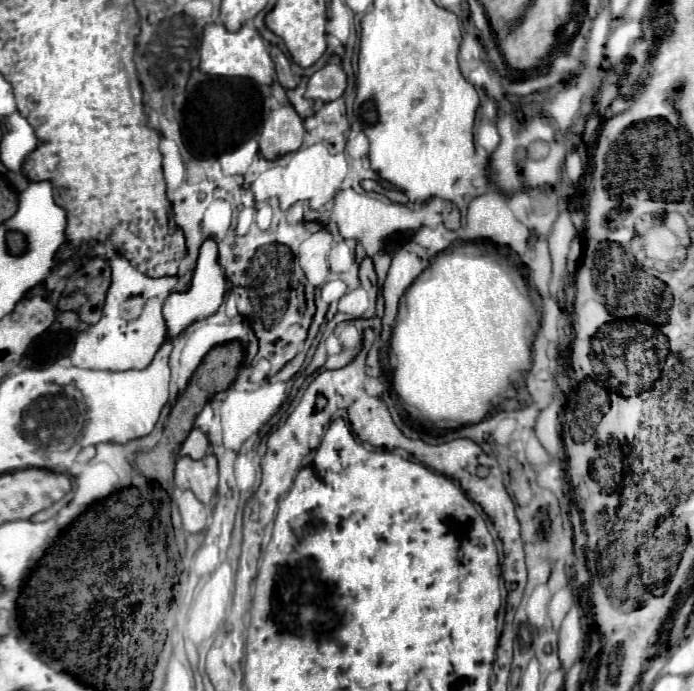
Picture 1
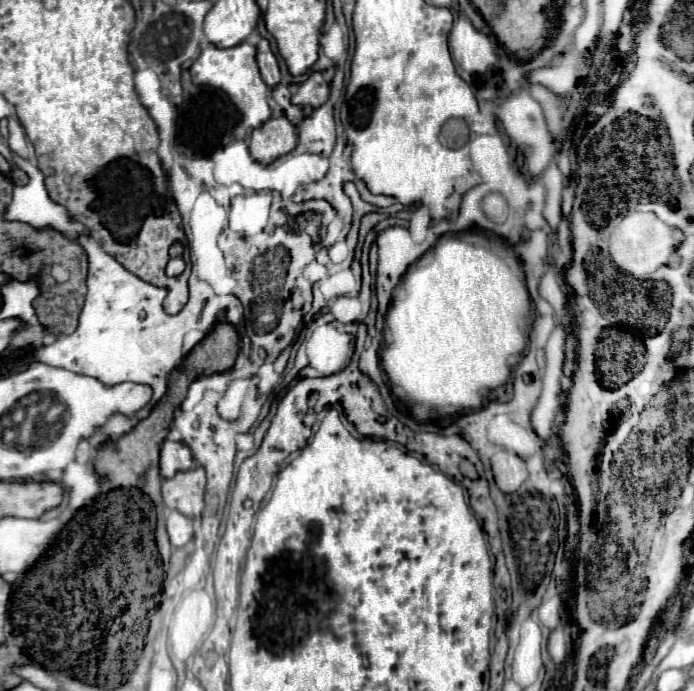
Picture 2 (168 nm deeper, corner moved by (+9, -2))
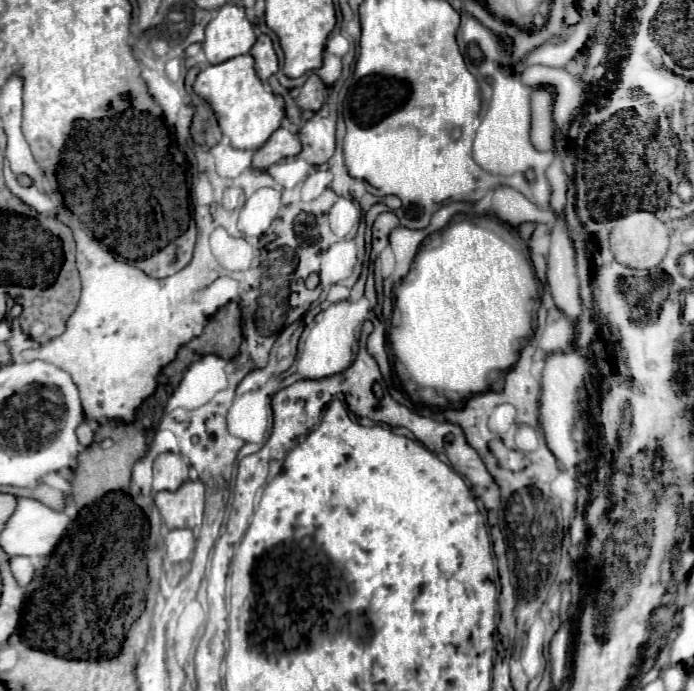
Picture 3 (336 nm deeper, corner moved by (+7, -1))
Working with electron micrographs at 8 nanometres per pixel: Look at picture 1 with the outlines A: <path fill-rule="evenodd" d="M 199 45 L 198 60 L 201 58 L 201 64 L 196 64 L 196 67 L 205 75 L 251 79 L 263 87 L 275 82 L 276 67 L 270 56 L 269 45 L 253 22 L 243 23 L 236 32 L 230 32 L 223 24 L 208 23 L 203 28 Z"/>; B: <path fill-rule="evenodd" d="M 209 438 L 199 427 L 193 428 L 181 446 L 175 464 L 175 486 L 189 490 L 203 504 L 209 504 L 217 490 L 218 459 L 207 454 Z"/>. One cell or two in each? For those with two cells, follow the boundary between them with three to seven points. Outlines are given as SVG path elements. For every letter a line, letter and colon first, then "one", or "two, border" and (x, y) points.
A: one
B: two, border (180, 455), (188, 455), (194, 459), (205, 456)

